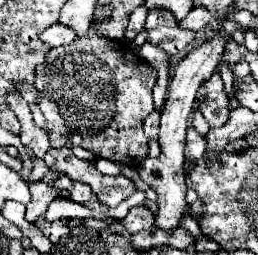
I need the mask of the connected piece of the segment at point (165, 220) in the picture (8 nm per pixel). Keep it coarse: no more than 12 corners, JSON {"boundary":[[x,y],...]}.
{"boundary":[[218,31],[176,67],[160,123],[160,155],[140,177],[158,195],[156,227],[186,213],[184,137],[196,91],[218,69]]}

